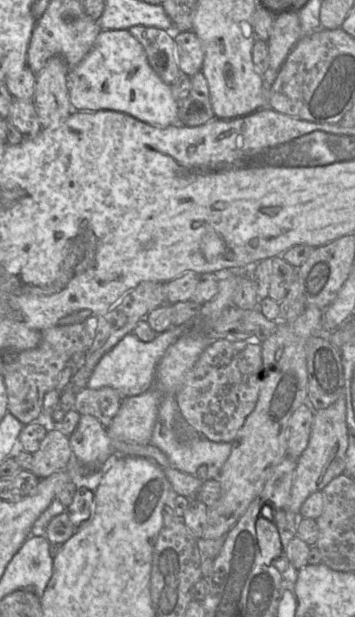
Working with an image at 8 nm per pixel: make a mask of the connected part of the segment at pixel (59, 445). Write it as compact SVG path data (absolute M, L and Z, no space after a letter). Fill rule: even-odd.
M49 428L40 448L32 454L31 471L40 479L65 470L73 460L70 436Z

